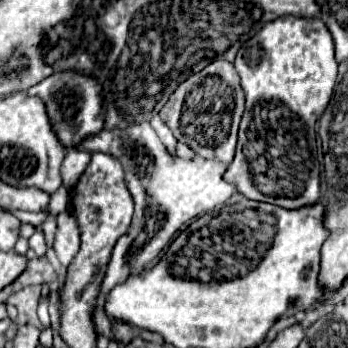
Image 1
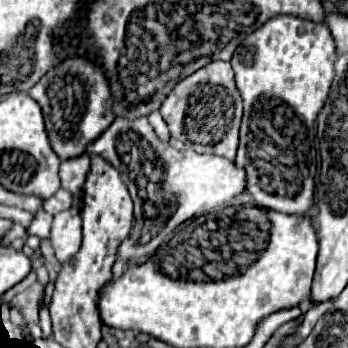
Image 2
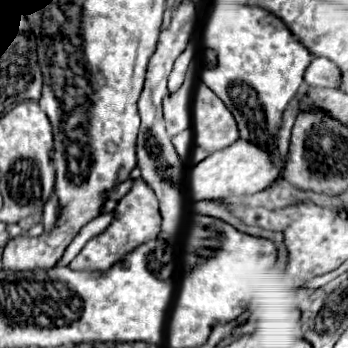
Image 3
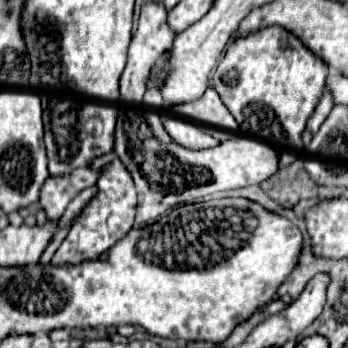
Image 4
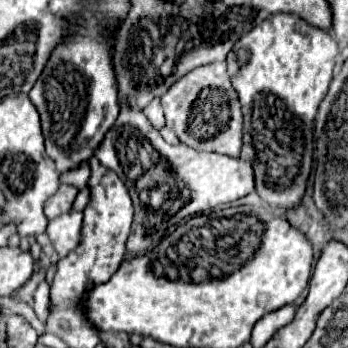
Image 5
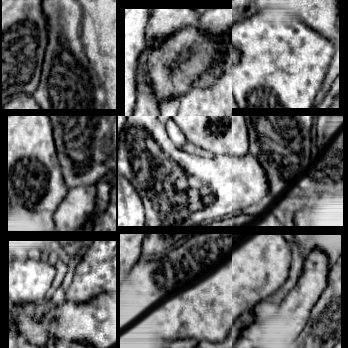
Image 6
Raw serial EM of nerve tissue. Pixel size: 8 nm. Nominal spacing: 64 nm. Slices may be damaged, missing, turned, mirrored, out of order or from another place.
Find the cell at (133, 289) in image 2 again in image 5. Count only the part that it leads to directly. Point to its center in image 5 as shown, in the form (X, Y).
(219, 314)

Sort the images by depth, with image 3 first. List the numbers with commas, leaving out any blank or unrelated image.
3, 4, 6, 5, 2, 1

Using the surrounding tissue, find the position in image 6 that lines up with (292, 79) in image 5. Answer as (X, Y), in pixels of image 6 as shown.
(288, 77)

